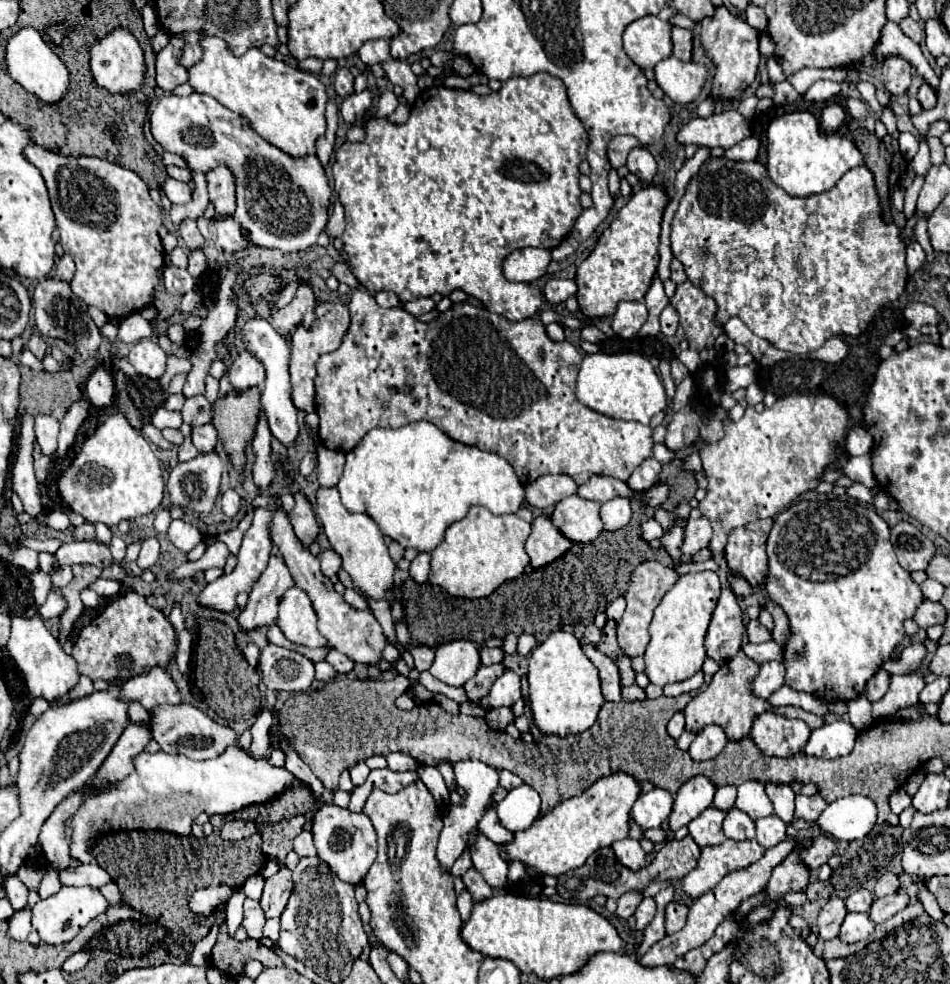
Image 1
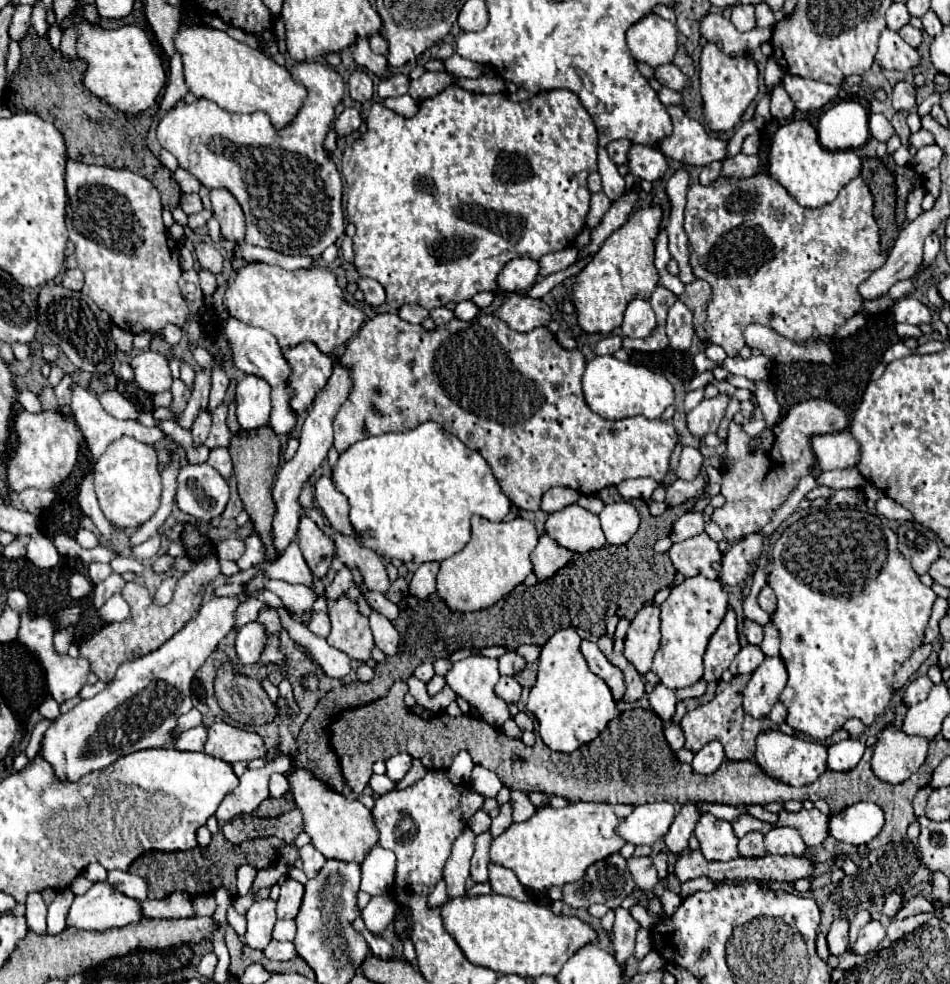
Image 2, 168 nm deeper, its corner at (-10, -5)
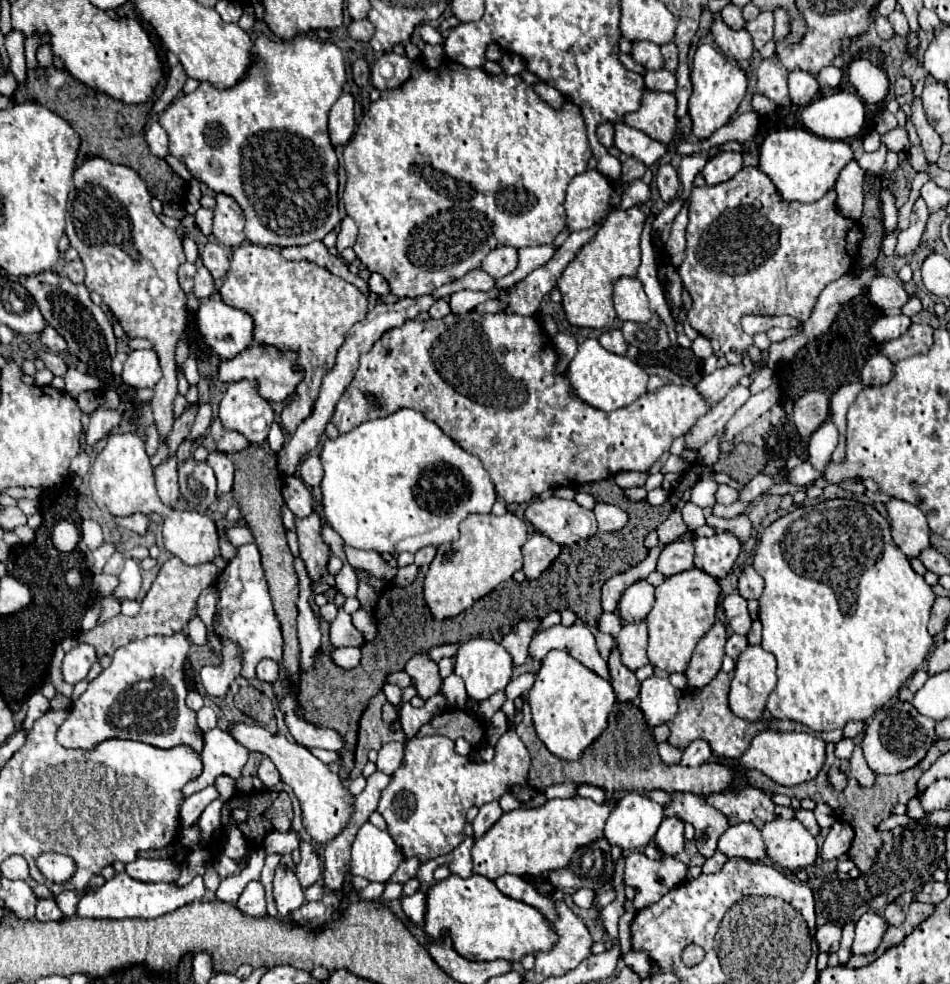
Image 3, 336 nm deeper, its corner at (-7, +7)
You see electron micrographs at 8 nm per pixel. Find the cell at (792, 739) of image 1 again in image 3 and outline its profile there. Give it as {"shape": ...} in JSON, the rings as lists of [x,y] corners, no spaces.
{"shape":[[[762,730],[760,734],[754,736],[750,748],[738,760],[734,760],[734,764],[760,770],[778,784],[796,786],[800,782],[808,782],[808,780],[816,778],[816,774],[824,766],[824,750],[826,750],[826,742],[808,732]]]}

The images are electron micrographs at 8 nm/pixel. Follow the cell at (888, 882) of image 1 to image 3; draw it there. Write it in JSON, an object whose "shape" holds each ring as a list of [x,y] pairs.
{"shape":[[[890,902],[890,904],[886,906],[884,918],[886,918],[888,924],[892,924],[892,926],[900,926],[900,924],[904,922],[904,910],[902,910],[902,906],[896,904],[896,902]]]}

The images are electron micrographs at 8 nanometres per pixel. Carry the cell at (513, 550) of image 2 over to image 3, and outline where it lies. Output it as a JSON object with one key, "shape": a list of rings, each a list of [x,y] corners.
{"shape":[[[512,512],[504,516],[494,514],[468,514],[466,520],[460,522],[460,538],[452,544],[442,544],[438,548],[436,558],[430,564],[430,570],[424,580],[424,600],[428,602],[434,618],[452,618],[466,608],[470,608],[476,600],[492,592],[498,584],[512,578],[516,570],[522,568],[522,544],[528,540],[528,526],[522,518]]]}

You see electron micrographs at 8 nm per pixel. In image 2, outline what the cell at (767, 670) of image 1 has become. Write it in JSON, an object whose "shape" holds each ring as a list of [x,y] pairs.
{"shape":[[[765,658],[751,674],[743,690],[743,710],[753,718],[765,718],[787,684],[787,670],[781,658]]]}

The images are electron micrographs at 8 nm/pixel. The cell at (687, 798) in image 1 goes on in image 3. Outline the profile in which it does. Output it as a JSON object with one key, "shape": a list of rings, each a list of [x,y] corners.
{"shape":[[[668,816],[662,820],[656,836],[656,846],[666,856],[674,856],[684,850],[684,822],[678,816]]]}

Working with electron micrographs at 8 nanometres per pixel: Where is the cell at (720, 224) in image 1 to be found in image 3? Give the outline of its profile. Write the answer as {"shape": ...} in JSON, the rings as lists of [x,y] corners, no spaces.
{"shape":[[[756,166],[742,168],[730,180],[714,186],[694,186],[688,198],[688,220],[686,258],[678,268],[682,284],[694,300],[688,322],[698,334],[720,342],[720,349],[715,353],[718,358],[730,350],[745,353],[750,349],[753,338],[741,329],[740,318],[746,314],[764,316],[764,298],[770,298],[770,316],[774,314],[772,304],[782,304],[782,314],[806,322],[814,312],[820,292],[850,270],[864,238],[862,226],[838,212],[834,190],[812,204],[788,202],[780,196],[774,182]]]}

